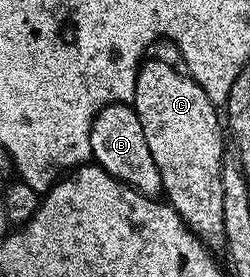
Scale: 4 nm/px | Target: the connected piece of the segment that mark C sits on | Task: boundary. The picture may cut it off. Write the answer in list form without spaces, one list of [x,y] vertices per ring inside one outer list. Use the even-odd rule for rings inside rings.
[[[150,59],[139,64],[133,106],[137,117],[141,117],[149,154],[157,164],[157,173],[161,173],[162,194],[181,222],[204,245],[215,249],[224,242],[225,233],[221,217],[225,193],[221,189],[225,123],[220,108],[205,97],[205,89],[186,70],[170,67],[163,59]]]

